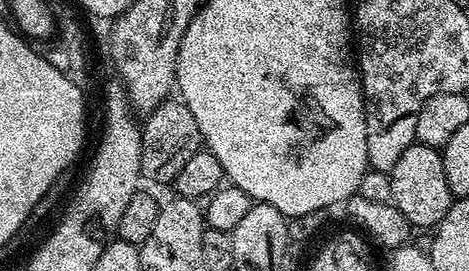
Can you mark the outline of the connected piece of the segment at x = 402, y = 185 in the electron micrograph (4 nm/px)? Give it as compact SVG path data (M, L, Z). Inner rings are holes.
M418 143L410 145L397 159L397 163L390 171L391 182L393 183L393 195L390 202L409 219L409 223L416 230L431 231L435 226L445 219L447 212L451 210L453 198L449 191L449 183L445 179L445 163L440 150L420 145Z

